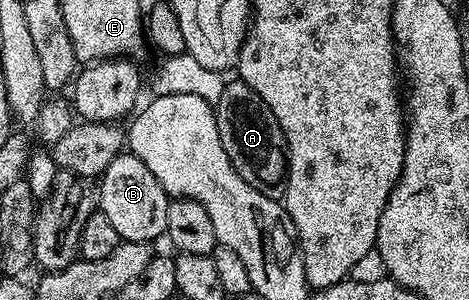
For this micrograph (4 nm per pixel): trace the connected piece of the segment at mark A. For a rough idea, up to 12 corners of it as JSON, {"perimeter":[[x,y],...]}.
{"perimeter":[[242,79],[214,107],[228,161],[264,197],[286,194],[280,121]]}

